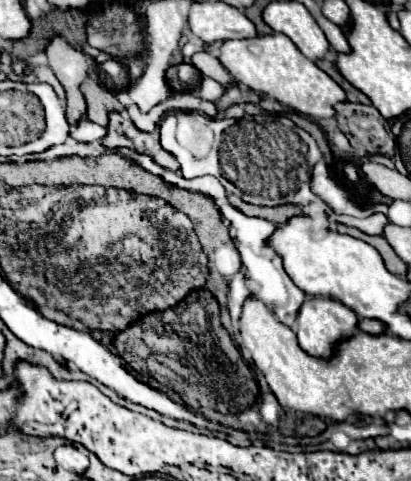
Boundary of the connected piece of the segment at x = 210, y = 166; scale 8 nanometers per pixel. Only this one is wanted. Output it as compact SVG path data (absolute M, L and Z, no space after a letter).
M170 112L160 126L160 142L162 148L176 156L180 162L180 172L184 178L196 176L214 176L228 190L228 194L240 196L248 204L258 206L306 206L306 204L322 204L318 196L310 190L310 172L312 166L322 160L316 140L302 128L298 128L292 120L276 116L276 114L260 114L260 116L244 116L242 120L216 120L202 116L198 112Z

